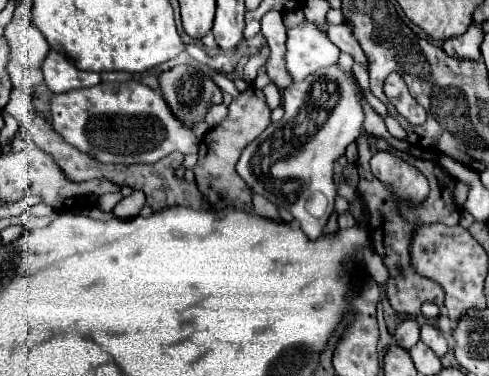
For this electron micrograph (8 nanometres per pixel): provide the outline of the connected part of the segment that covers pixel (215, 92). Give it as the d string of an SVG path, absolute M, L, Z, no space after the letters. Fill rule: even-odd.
M174 66L158 76L158 84L166 104L186 126L202 122L208 108L222 102L222 90L194 66Z

